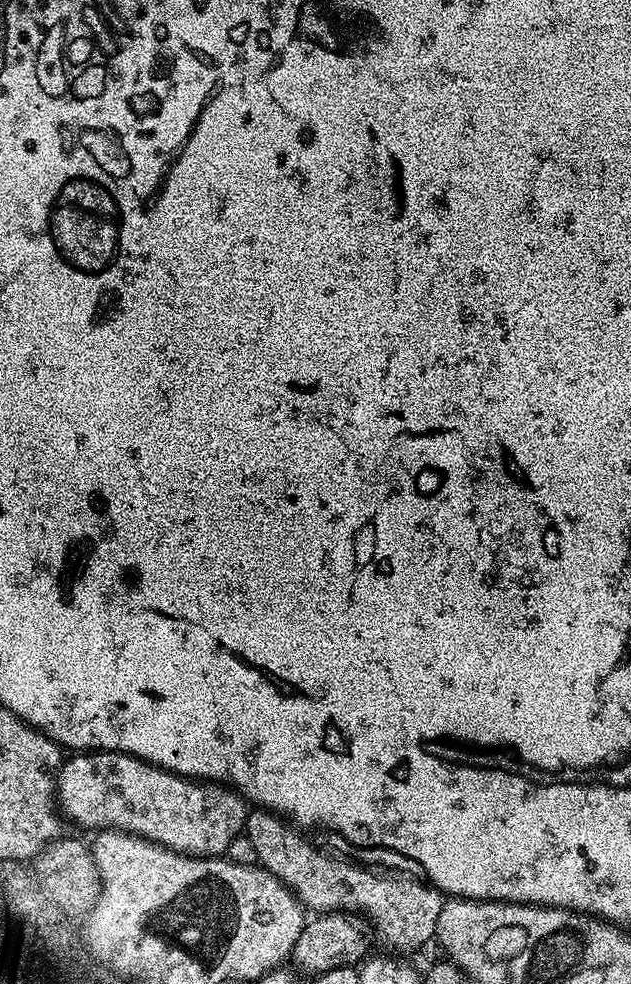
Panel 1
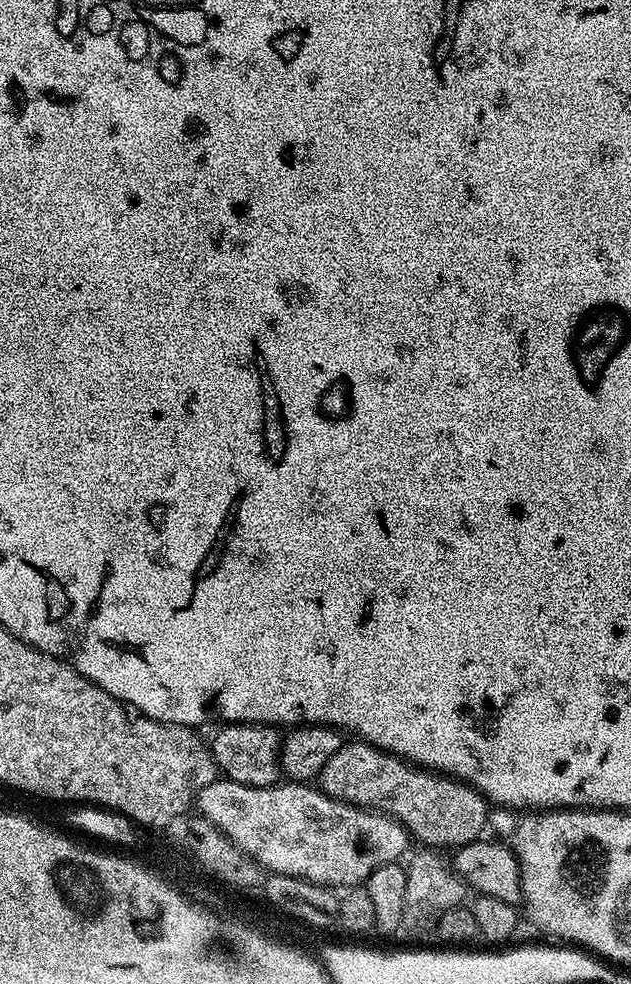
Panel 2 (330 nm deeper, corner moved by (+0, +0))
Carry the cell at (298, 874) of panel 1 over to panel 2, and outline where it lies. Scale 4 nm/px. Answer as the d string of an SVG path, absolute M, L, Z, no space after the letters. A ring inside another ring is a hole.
M356 738L346 742L338 754L322 766L318 777L320 791L358 808L379 810L398 821L417 845L432 850L459 850L485 835L489 801L475 788L447 774L418 768Z

